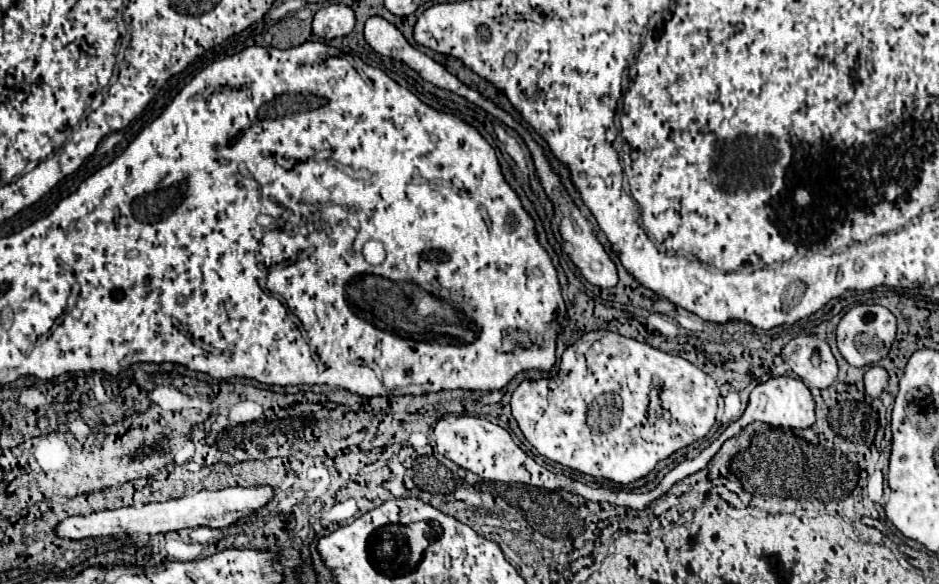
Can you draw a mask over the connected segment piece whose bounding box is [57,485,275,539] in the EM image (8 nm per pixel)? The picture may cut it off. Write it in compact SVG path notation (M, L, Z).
M269 485L257 487L227 487L219 491L199 491L193 495L185 495L181 499L171 499L165 503L147 503L147 505L133 505L113 511L99 511L87 517L75 515L67 517L57 527L57 535L65 539L87 539L87 537L107 537L107 535L155 535L167 531L181 531L187 527L213 527L223 529L231 523L259 511L273 499L275 491Z

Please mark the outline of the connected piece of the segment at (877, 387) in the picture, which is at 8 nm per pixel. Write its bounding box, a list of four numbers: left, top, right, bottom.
[865,367,887,397]

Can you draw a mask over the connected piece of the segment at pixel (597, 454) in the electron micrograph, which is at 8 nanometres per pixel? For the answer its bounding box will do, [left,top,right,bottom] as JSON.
[511,331,719,485]

